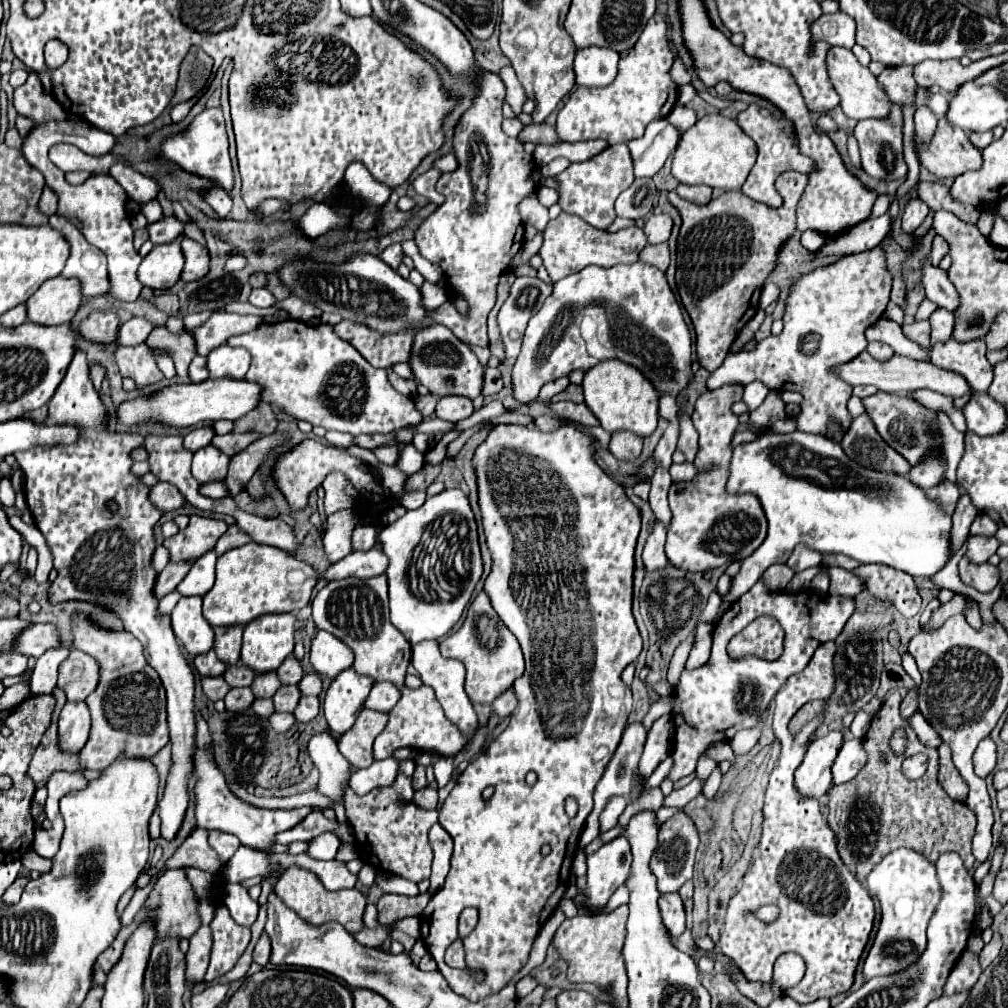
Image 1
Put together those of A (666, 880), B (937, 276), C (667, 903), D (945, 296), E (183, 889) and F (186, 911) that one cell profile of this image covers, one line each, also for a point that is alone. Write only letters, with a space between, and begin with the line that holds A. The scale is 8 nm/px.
A
B D
C
E F

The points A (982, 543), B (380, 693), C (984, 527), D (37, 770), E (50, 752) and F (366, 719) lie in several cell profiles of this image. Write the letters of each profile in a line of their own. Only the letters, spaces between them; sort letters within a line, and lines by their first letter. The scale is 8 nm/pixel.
A
B
C
D E
F

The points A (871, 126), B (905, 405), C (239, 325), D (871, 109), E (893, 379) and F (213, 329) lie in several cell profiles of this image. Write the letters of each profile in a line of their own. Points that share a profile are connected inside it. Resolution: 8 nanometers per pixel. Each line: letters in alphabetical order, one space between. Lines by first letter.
A
B
C F
D
E

